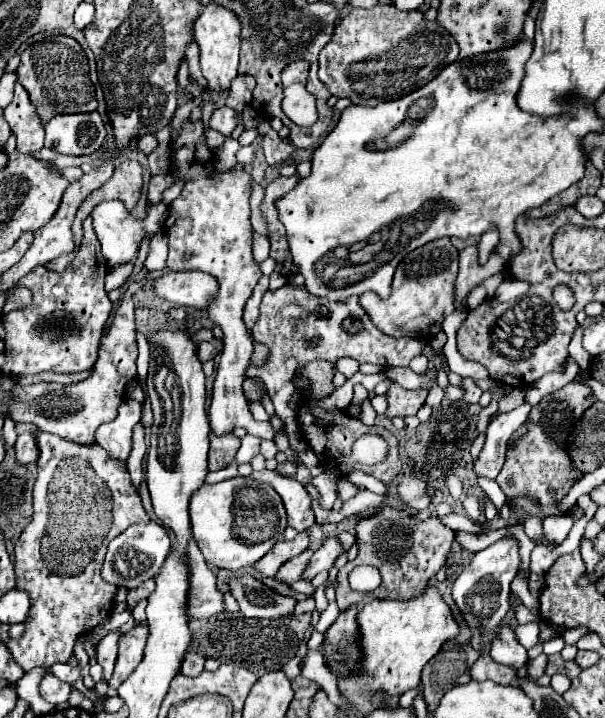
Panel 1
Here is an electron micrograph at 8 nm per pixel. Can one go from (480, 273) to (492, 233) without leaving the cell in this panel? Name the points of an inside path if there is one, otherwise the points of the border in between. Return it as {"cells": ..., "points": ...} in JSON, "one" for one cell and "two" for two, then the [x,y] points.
{"cells":"two","points":[[477,246],[478,261],[480,262],[480,265],[486,264],[489,261],[491,254],[498,251]]}

